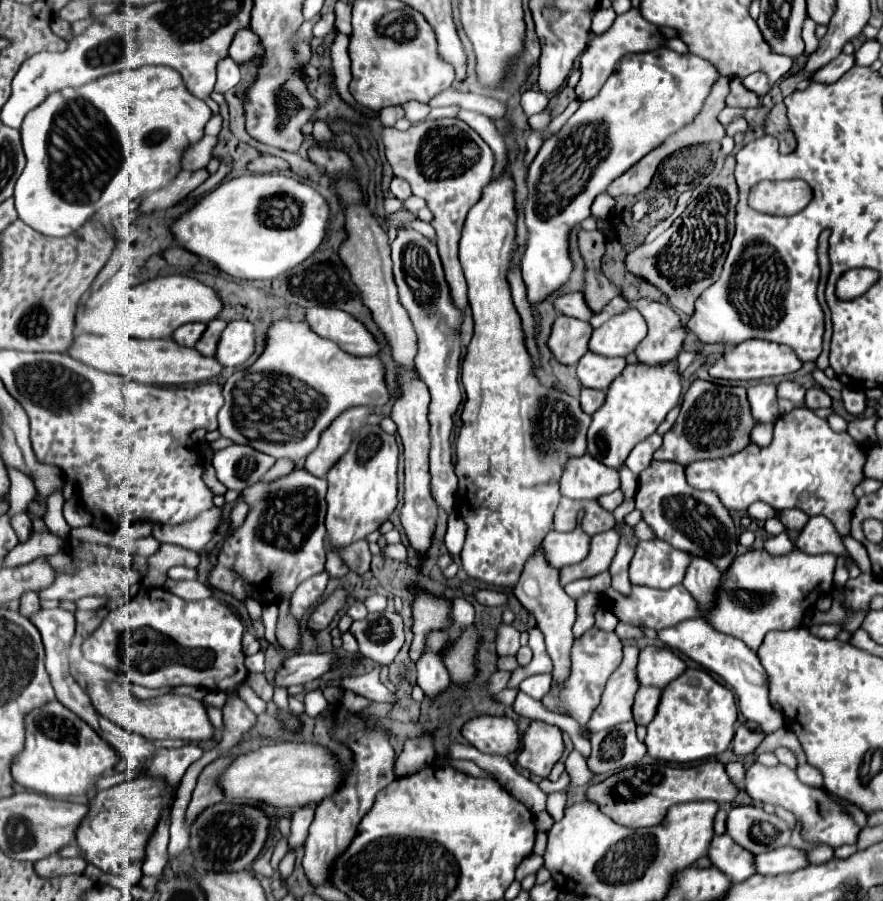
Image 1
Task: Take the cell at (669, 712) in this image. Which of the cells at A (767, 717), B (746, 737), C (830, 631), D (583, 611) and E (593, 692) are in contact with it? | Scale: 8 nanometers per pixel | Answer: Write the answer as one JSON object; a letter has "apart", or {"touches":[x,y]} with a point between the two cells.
{"A":{"touches":[735,697]},"B":{"touches":[734,734]},"C":"apart","D":"apart","E":"apart"}

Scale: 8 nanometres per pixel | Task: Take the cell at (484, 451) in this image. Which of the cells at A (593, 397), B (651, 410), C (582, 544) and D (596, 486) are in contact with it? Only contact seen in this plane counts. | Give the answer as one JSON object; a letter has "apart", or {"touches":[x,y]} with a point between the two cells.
{"A":{"touches":[582,408]},"B":{"touches":[586,440]},"C":{"touches":[545,536]},"D":{"touches":[562,470]}}

